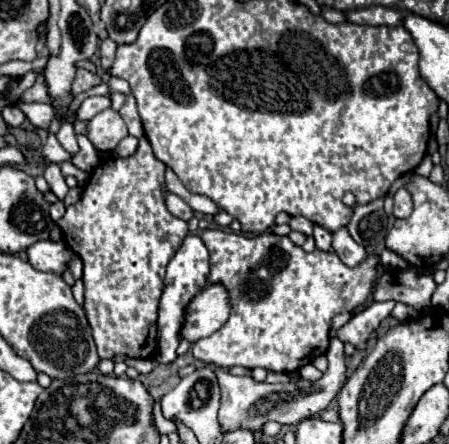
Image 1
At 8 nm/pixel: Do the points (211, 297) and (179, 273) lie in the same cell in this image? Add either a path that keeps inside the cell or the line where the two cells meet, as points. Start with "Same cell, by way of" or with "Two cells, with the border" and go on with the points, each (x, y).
Two cells, with the border (180, 339), (180, 325), (183, 325), (185, 306), (187, 306), (188, 301), (192, 300), (192, 297), (195, 297), (206, 287)

